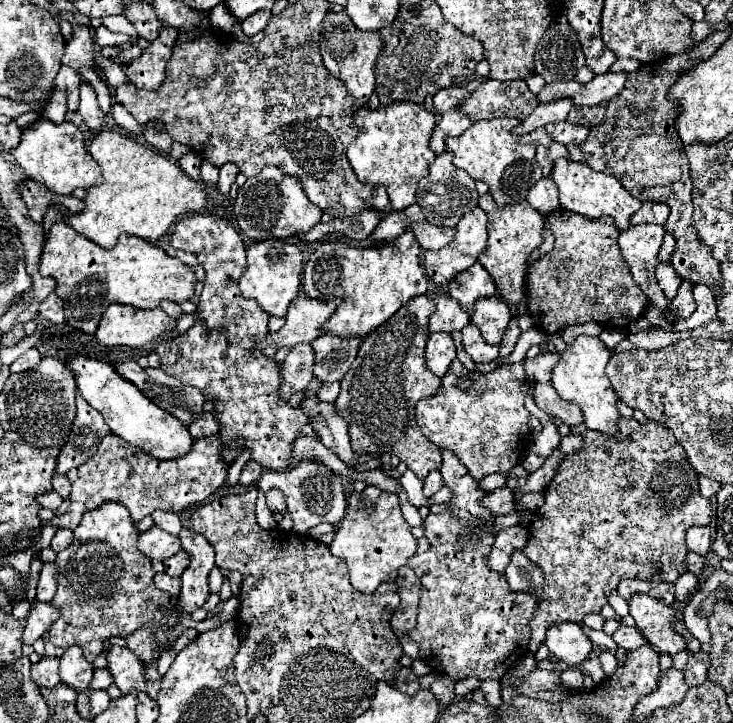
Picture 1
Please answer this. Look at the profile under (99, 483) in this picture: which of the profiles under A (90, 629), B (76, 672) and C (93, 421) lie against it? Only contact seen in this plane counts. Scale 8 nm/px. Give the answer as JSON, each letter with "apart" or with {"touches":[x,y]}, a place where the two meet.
{"A":{"touches":[104,503]},"B":"apart","C":{"touches":[96,451]}}

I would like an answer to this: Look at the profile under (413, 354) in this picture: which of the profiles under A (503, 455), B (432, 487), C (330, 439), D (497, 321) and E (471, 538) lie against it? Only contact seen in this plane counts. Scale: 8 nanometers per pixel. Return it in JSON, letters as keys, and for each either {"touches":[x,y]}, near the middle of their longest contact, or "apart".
{"A":{"touches":[417,422]},"B":{"touches":[429,472]},"C":{"touches":[348,430]},"D":"apart","E":{"touches":[442,459]}}

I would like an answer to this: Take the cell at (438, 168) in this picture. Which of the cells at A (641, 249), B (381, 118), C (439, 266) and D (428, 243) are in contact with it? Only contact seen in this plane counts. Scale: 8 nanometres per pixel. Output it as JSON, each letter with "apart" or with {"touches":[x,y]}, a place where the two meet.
{"A":"apart","B":{"touches":[422,177]},"C":{"touches":[465,213]},"D":{"touches":[434,223]}}

